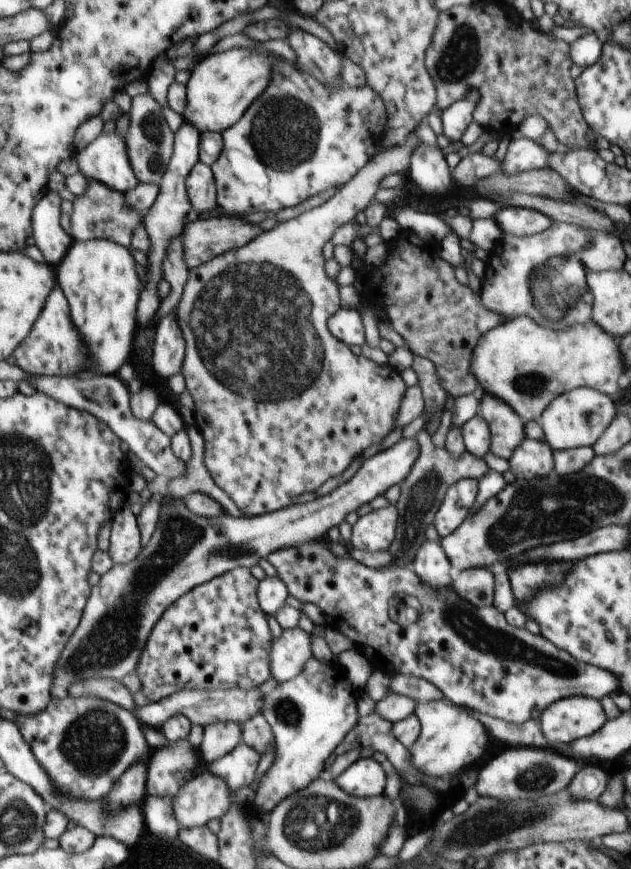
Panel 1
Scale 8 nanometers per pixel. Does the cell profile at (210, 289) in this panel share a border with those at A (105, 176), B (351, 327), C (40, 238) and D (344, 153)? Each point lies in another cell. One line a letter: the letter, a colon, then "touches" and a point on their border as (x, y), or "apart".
A: apart
B: touches (332, 333)
C: apart
D: touches (359, 169)

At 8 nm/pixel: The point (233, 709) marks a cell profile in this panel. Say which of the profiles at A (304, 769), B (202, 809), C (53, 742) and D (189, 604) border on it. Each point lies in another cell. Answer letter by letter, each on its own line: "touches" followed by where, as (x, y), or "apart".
A: touches (262, 703)
B: apart
C: touches (136, 717)
D: touches (204, 690)

